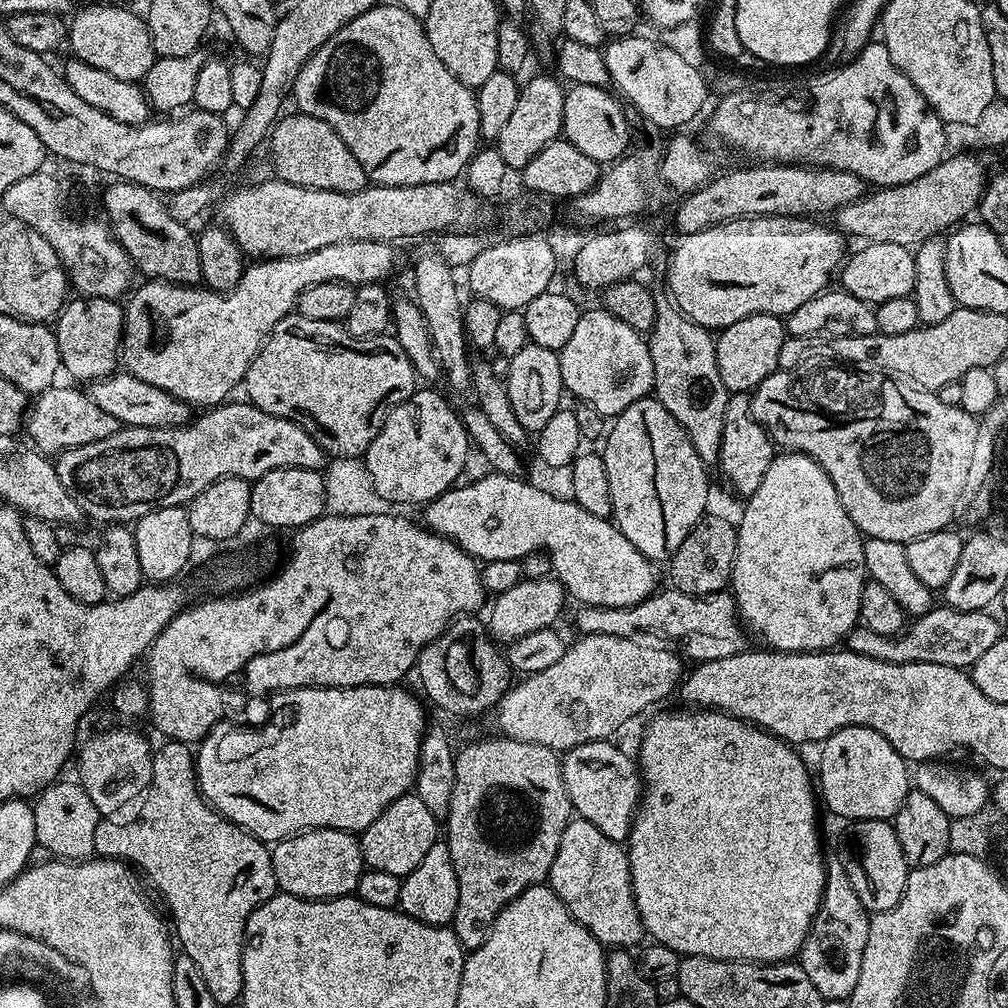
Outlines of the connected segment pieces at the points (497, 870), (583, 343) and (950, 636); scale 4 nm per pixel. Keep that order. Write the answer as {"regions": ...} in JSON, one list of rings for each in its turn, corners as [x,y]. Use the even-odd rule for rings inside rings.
{"regions":[[[[497,735],[495,739],[476,740],[473,744],[468,744],[464,749],[456,752],[456,781],[454,782],[454,794],[450,798],[450,810],[446,817],[446,823],[448,823],[446,843],[450,850],[450,862],[454,862],[454,874],[458,874],[458,910],[454,910],[454,918],[450,927],[460,945],[466,950],[484,944],[488,931],[492,929],[492,924],[496,921],[496,915],[514,898],[518,898],[522,890],[547,881],[548,871],[554,862],[554,854],[558,854],[558,842],[562,842],[562,830],[566,830],[566,826],[574,818],[572,803],[566,794],[566,786],[562,782],[561,757],[558,753],[553,748],[521,740],[509,740],[507,736]]],[[[600,306],[593,312],[581,311],[570,342],[558,355],[565,389],[572,391],[577,401],[594,406],[605,418],[615,418],[626,406],[645,399],[656,383],[647,339]]],[[[933,606],[923,616],[915,617],[910,626],[898,636],[883,636],[863,626],[853,628],[846,641],[847,651],[857,652],[866,658],[878,658],[891,664],[930,662],[938,666],[971,669],[978,657],[989,646],[994,646],[1002,635],[1000,624],[988,610],[958,610],[947,606]]]]}

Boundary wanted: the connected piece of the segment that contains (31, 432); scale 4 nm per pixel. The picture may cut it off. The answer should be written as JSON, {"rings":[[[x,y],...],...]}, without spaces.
{"rings":[[[53,386],[39,393],[26,416],[27,439],[39,451],[59,454],[71,448],[86,446],[90,442],[102,442],[120,431],[122,425],[116,421],[114,414],[106,414],[102,406],[91,400],[87,391],[60,387]]]}

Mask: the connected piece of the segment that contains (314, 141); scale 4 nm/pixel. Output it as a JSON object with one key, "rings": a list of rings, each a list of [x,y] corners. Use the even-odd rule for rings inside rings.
{"rings":[[[297,111],[296,116],[281,115],[272,125],[266,141],[272,147],[272,168],[277,177],[294,186],[330,190],[331,192],[357,192],[369,187],[370,181],[362,162],[354,158],[350,146],[326,122]]]}

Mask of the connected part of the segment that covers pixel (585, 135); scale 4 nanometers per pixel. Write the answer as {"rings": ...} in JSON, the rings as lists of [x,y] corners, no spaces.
{"rings":[[[572,84],[564,93],[563,139],[578,146],[586,158],[601,162],[615,162],[629,151],[628,120],[624,117],[621,101],[616,101],[610,93],[608,88],[585,84]]]}

